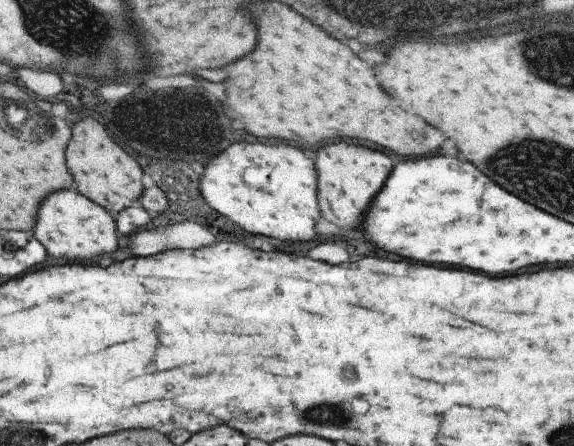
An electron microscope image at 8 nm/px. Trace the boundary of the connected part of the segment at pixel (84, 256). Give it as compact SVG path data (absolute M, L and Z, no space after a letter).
M75 190L53 192L41 202L31 235L49 256L65 262L87 262L101 254L117 250L117 233L113 216Z

